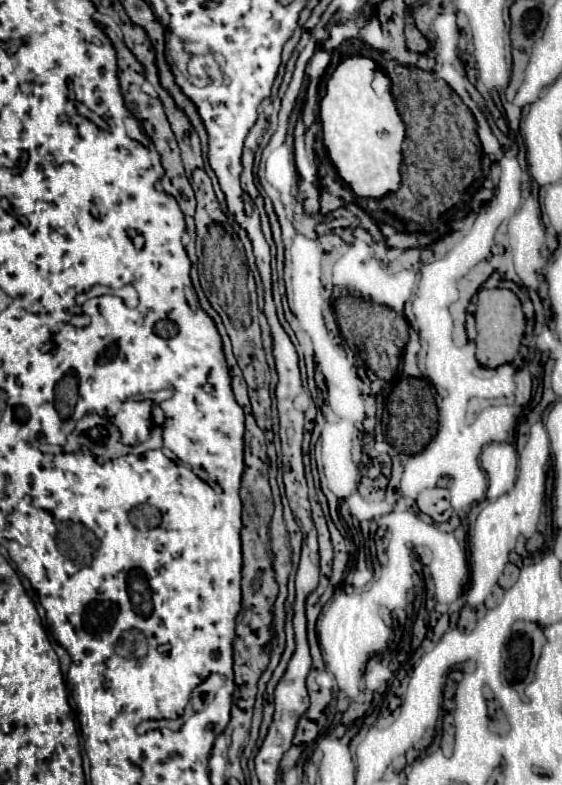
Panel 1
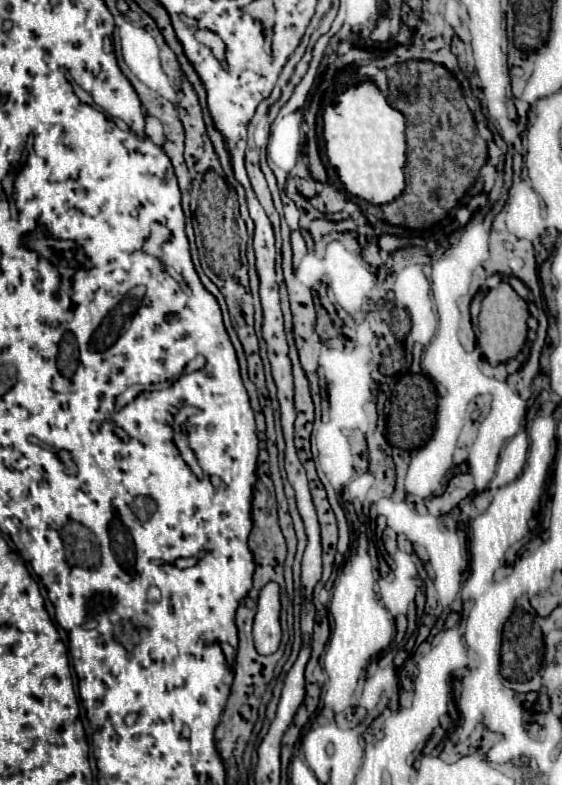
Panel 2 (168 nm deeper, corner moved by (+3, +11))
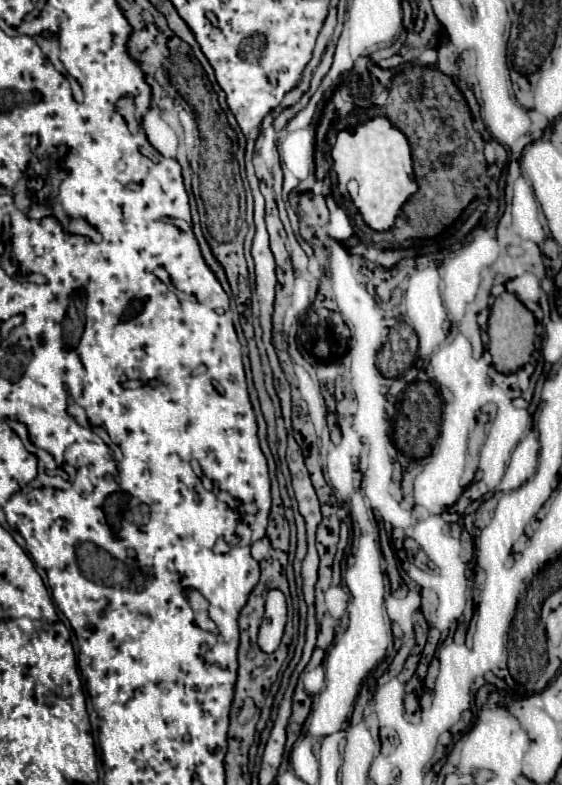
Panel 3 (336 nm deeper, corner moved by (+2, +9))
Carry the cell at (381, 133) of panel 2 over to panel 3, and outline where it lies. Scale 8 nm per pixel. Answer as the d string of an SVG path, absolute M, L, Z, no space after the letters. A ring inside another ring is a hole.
M386 116L364 120L354 128L356 130L342 130L336 136L336 144L332 146L334 172L338 174L340 192L352 198L370 228L382 232L394 224L402 204L418 190L412 172L410 146L406 136L394 128Z

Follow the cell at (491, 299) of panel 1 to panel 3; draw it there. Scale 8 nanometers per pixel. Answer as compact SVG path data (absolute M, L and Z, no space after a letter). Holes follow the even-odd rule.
M504 292L492 304L492 312L488 318L488 336L490 336L488 352L492 354L494 368L502 374L512 374L518 368L522 368L530 360L530 354L534 352L536 318L534 314L530 316L530 310L514 294Z

